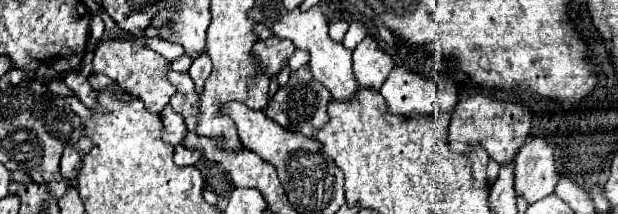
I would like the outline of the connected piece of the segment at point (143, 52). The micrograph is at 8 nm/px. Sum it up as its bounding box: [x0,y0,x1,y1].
[92,38,176,113]

